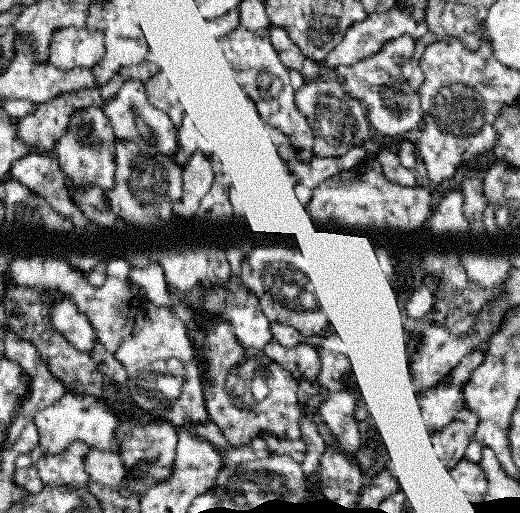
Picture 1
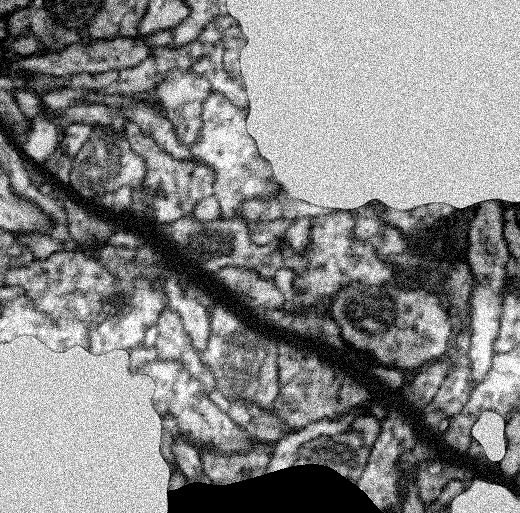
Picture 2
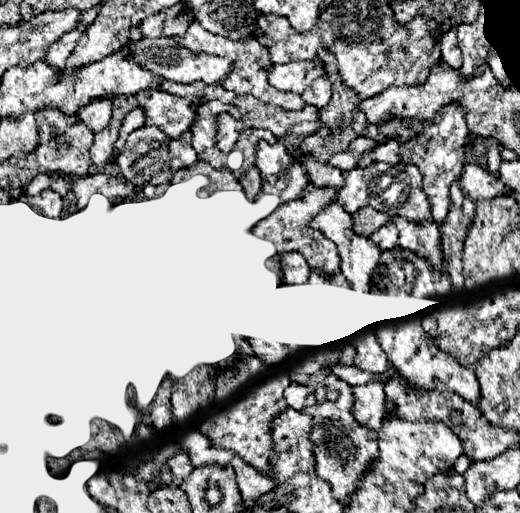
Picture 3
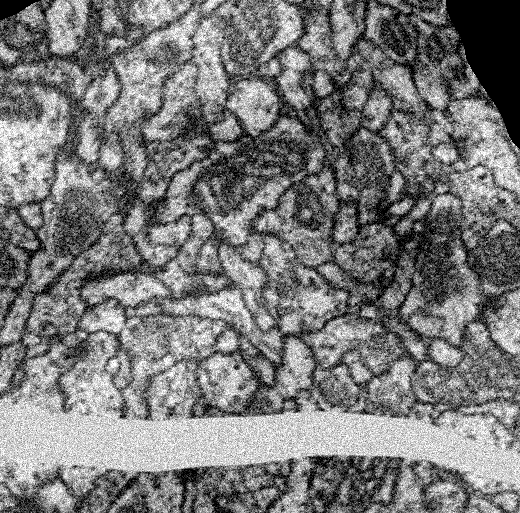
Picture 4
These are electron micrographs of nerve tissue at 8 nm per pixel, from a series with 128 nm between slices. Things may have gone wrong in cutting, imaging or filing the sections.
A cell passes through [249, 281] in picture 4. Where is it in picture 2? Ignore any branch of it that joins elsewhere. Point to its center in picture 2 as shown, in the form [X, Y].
[174, 189]

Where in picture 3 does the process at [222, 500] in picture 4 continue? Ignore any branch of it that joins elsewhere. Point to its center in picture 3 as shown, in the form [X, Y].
[426, 239]

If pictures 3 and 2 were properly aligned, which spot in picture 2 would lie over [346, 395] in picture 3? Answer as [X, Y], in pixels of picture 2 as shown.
[218, 324]

